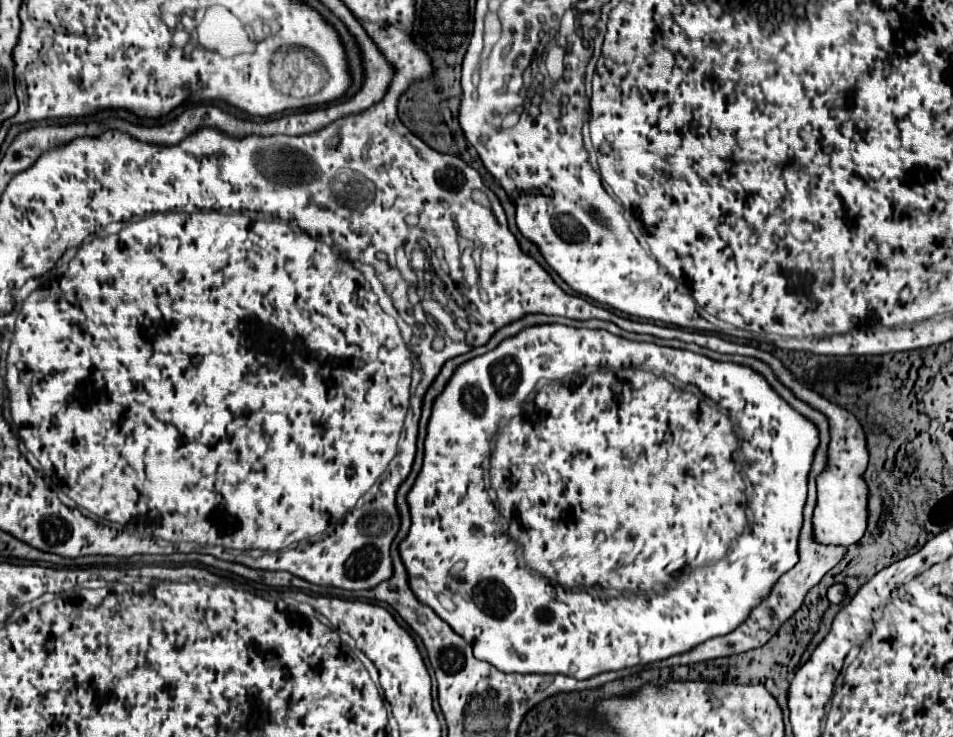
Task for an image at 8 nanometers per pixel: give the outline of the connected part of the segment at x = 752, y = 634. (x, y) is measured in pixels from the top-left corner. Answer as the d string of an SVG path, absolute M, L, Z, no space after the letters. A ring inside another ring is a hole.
M804 511L804 523L802 523L802 533L798 537L798 557L800 561L788 571L784 573L778 583L774 583L770 595L766 599L762 599L752 611L750 617L738 627L734 629L734 633L728 633L726 637L714 637L710 641L704 641L702 645L690 649L690 653L682 653L678 655L678 665L688 665L688 663L698 663L698 661L708 661L708 659L716 659L716 657L728 657L728 655L738 655L738 653L746 653L754 647L762 647L764 643L768 643L776 631L780 629L780 625L784 621L788 621L794 611L800 609L806 593L820 583L820 579L844 557L846 547L838 549L838 547L826 547L826 545L818 545L812 537L812 513Z

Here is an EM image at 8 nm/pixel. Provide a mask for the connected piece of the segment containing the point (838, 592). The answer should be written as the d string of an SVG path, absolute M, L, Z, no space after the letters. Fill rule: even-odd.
M836 583L836 585L832 585L830 589L828 589L828 599L830 599L830 603L842 603L844 601L844 595L846 595L846 585L842 585L842 583Z

